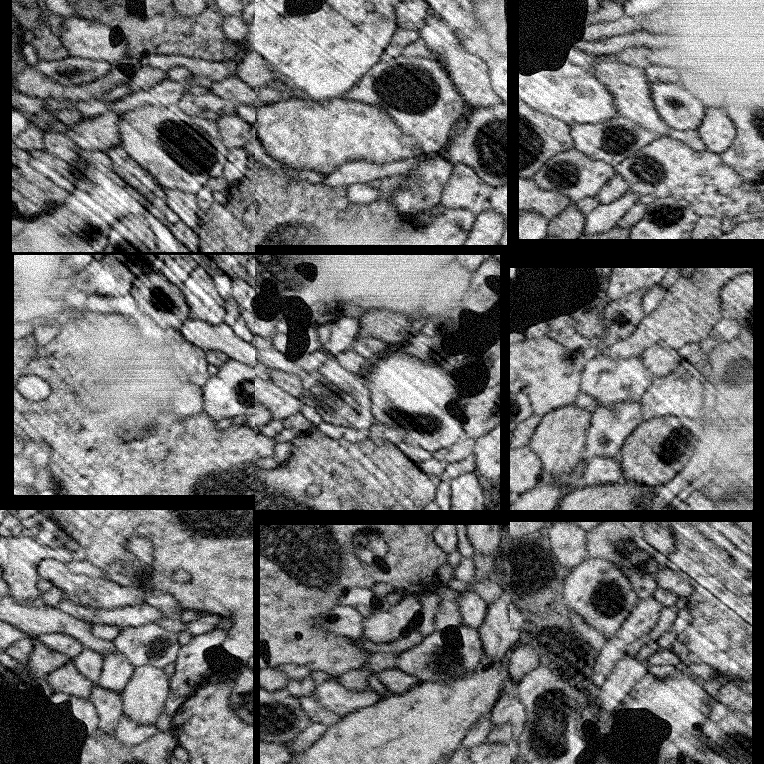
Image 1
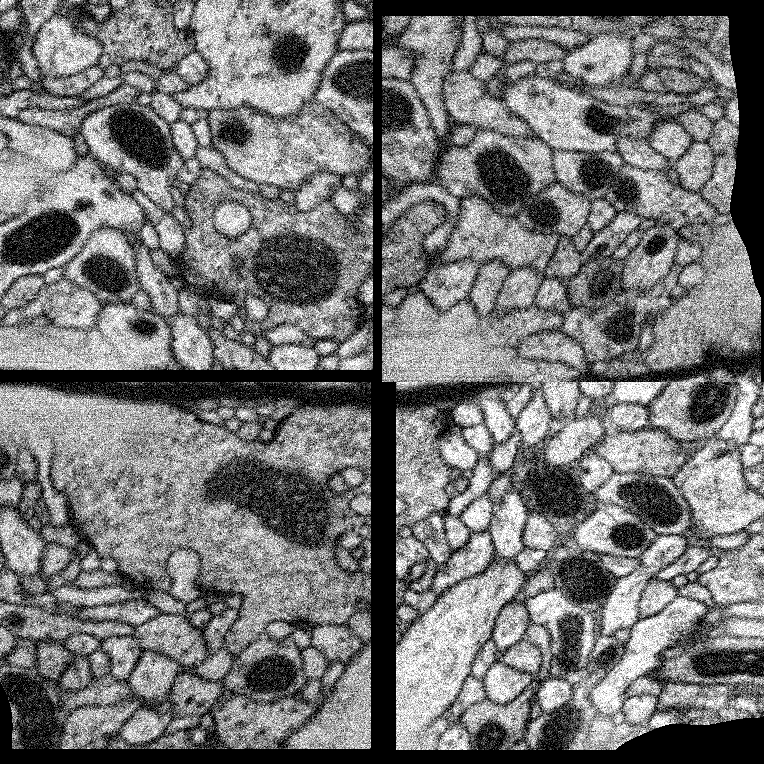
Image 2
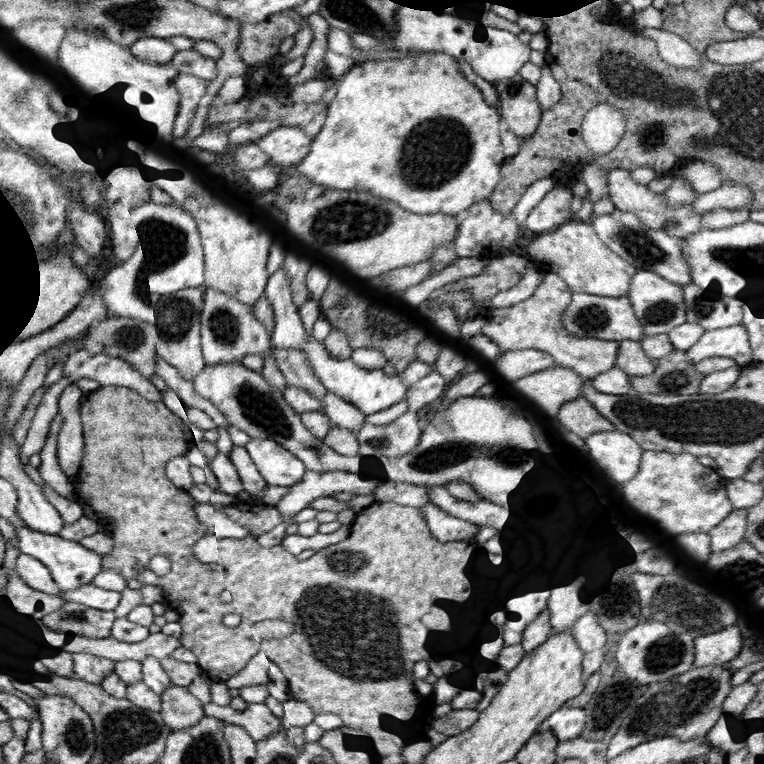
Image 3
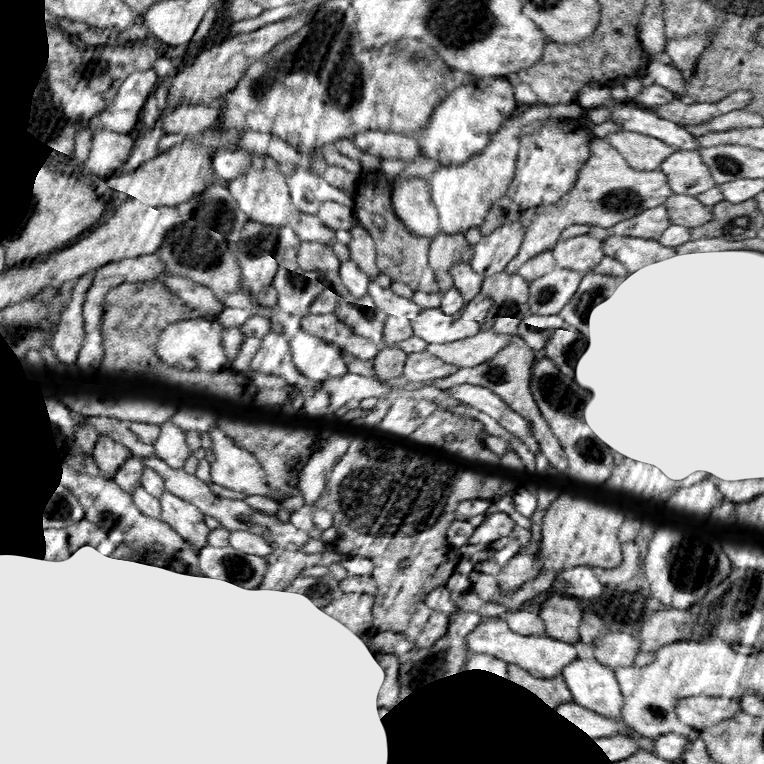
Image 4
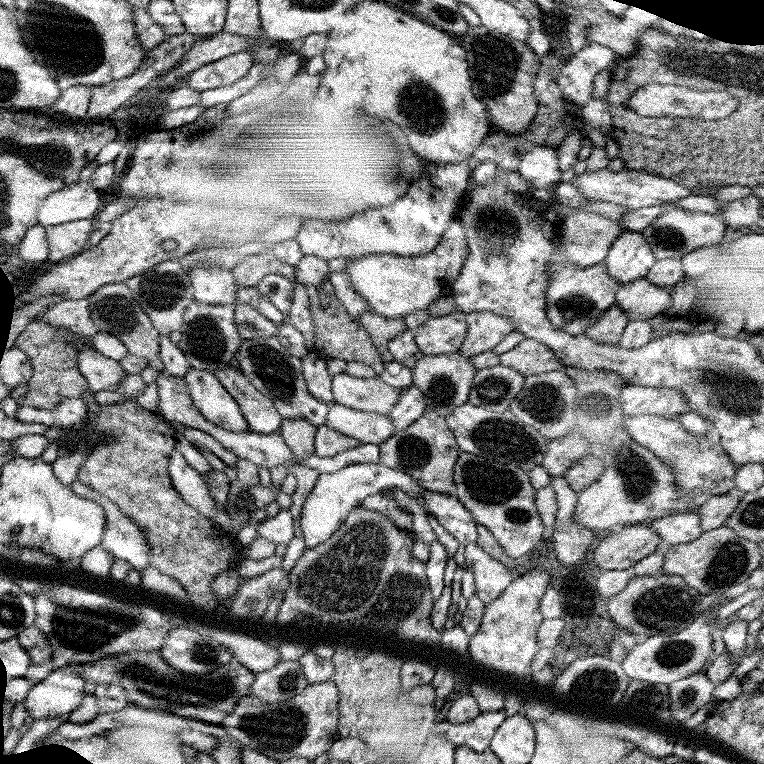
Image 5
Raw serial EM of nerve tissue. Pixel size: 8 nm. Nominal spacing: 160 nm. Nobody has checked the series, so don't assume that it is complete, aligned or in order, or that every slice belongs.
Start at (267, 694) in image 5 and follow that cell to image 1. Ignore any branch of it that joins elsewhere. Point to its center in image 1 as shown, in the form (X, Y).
(269, 717)

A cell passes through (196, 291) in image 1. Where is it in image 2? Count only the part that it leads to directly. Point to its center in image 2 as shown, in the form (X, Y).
(193, 349)

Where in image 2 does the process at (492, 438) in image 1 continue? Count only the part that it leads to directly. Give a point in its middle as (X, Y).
(533, 423)

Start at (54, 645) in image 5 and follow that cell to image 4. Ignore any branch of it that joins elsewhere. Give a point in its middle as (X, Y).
(104, 504)

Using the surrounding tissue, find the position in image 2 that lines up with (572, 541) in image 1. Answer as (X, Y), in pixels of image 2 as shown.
(600, 481)

